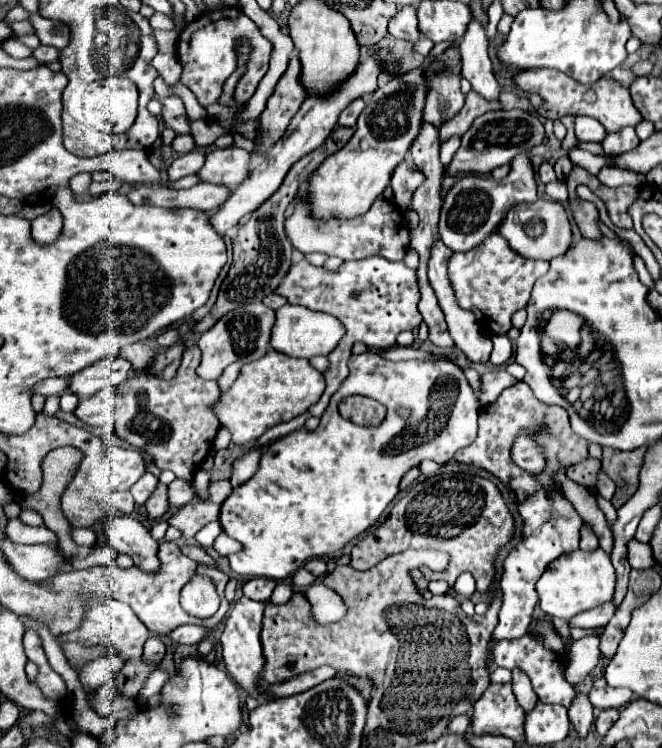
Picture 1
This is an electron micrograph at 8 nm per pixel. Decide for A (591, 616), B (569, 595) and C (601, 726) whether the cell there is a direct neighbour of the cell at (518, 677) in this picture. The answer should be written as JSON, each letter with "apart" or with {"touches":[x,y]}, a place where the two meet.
{"A":"apart","B":"apart","C":"apart"}

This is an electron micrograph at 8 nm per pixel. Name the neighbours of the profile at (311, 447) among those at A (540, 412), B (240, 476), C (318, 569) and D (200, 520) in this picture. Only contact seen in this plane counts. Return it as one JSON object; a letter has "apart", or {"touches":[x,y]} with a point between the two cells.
{"A":{"touches":[475,436]},"B":{"touches":[253,474]},"C":{"touches":[315,558]},"D":{"touches":[220,512]}}

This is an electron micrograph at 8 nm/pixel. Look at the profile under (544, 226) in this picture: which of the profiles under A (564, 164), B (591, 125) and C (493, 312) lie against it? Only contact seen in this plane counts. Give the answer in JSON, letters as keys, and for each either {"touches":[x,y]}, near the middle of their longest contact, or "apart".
{"A":"apart","B":"apart","C":{"touches":[515,251]}}

